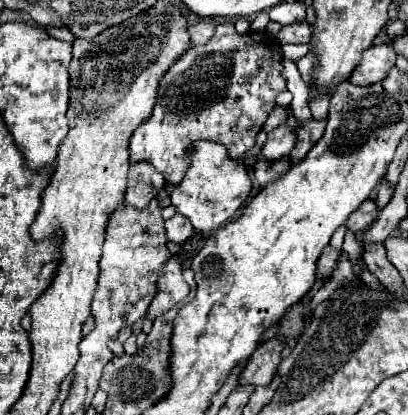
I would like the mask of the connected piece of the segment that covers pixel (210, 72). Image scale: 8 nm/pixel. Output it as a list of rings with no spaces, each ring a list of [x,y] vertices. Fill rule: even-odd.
[[[223,22],[217,26],[215,36],[201,46],[191,46],[163,76],[159,84],[159,100],[153,108],[153,114],[145,124],[141,124],[131,136],[131,164],[149,160],[159,172],[165,174],[167,182],[181,182],[187,170],[189,154],[187,150],[197,140],[213,140],[227,148],[229,158],[239,160],[247,150],[255,146],[255,136],[265,124],[267,116],[275,108],[275,98],[285,90],[283,70],[283,54],[281,42],[269,32],[247,32],[239,34],[233,22]]]

